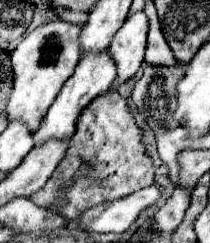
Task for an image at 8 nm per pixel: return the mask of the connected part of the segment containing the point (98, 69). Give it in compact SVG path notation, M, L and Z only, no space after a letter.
M99 51L97 55L83 55L79 65L75 67L75 73L69 77L69 83L65 83L65 87L61 87L61 95L57 95L57 99L53 101L53 107L49 109L49 115L45 115L41 127L33 133L33 141L35 145L47 141L49 137L71 137L75 133L75 123L79 113L89 105L91 99L95 99L97 95L105 93L113 81L117 79L117 65L113 63L113 59L109 59L109 51Z

